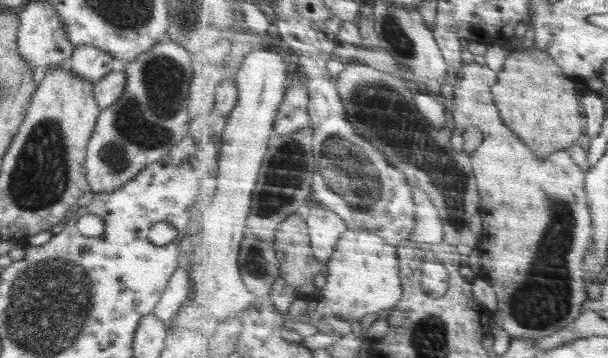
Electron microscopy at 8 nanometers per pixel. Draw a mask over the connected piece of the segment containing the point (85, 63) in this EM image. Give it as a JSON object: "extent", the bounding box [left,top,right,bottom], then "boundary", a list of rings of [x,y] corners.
{"extent":[68,45,113,84],"boundary":[[[79,45],[73,48],[68,60],[68,70],[91,84],[112,71],[113,57],[95,45]]]}

